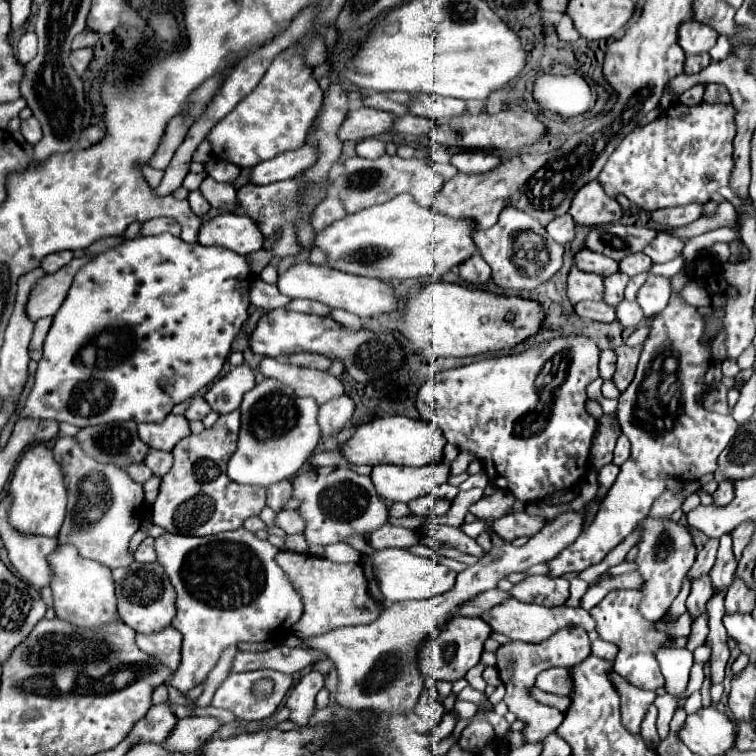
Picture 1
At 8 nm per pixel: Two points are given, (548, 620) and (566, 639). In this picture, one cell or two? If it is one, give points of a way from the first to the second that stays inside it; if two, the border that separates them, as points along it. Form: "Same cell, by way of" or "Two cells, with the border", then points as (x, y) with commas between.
Two cells, with the border (511, 640), (539, 643), (550, 638), (558, 629), (564, 629), (572, 625), (581, 627), (588, 633)

